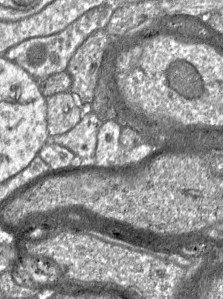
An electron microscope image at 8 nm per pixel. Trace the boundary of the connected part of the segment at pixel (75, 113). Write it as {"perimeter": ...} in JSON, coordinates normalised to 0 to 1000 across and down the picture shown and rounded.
{"perimeter":[[[314,304],[206,328],[211,438],[224,458],[274,452],[350,415],[368,391],[368,341]]]}

